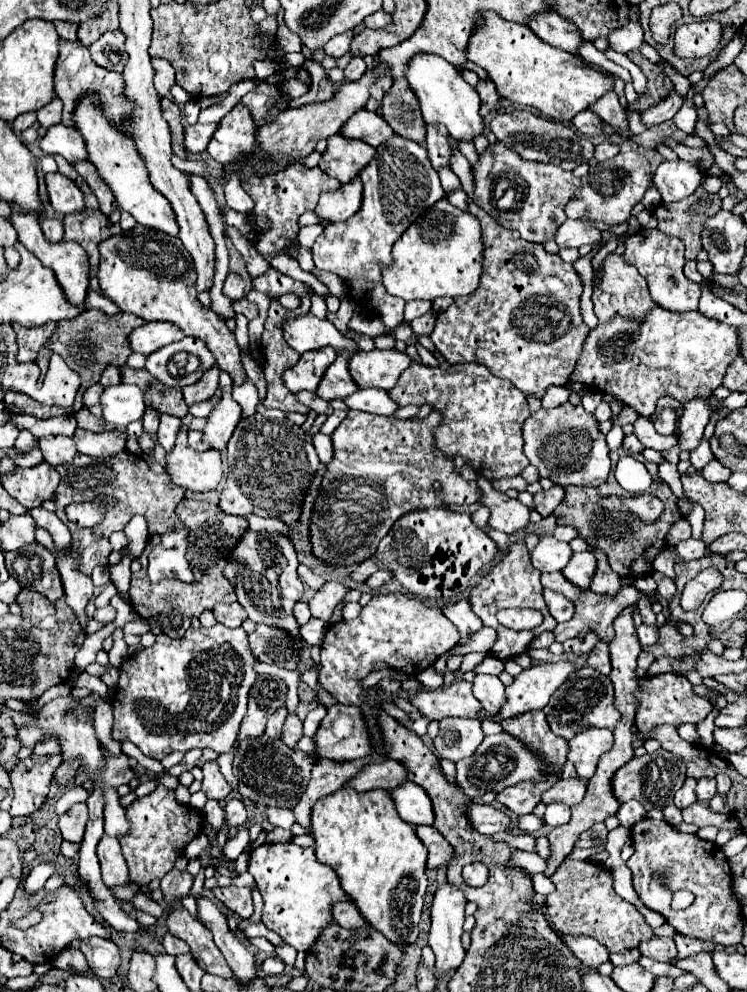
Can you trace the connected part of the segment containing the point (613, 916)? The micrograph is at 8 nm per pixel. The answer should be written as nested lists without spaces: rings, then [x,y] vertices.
[[[567,859],[555,871],[551,881],[557,889],[547,897],[547,921],[551,921],[555,929],[593,937],[609,951],[635,949],[641,941],[653,937],[653,929],[645,923],[643,915],[615,893],[611,873],[605,867],[589,861]]]

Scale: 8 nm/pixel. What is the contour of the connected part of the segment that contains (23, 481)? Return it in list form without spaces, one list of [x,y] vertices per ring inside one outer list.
[[[43,461],[29,469],[17,467],[15,473],[1,477],[1,485],[13,499],[17,499],[27,509],[33,509],[39,507],[43,501],[55,497],[59,473],[55,471],[55,467]]]

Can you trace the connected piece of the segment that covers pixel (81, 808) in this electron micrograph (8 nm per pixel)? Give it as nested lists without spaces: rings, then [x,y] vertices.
[[[75,803],[67,813],[59,817],[59,831],[65,841],[79,843],[83,841],[83,829],[87,823],[87,805],[85,803]]]

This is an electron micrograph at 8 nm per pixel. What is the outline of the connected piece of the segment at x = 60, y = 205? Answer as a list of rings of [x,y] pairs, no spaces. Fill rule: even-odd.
[[[47,173],[45,175],[45,183],[47,183],[49,203],[51,203],[51,207],[55,211],[67,215],[67,213],[81,211],[85,207],[81,189],[71,179],[67,179],[65,175],[61,175],[61,173]]]

